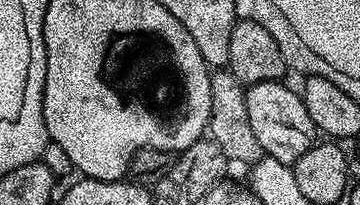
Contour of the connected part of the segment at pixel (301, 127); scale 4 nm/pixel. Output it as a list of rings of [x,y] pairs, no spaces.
[[[287,81],[259,82],[247,87],[246,113],[250,120],[250,128],[258,144],[262,144],[265,155],[273,162],[295,164],[299,158],[318,141],[318,131],[314,120],[310,120],[310,112],[306,112],[301,91],[291,90]]]

